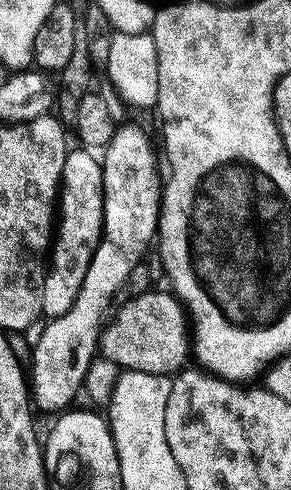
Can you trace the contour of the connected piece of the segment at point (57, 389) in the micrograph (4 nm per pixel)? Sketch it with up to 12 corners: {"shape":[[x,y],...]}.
{"shape":[[121,127],[100,160],[102,237],[80,294],[46,320],[28,391],[80,396],[110,303],[159,227],[149,138]]}

